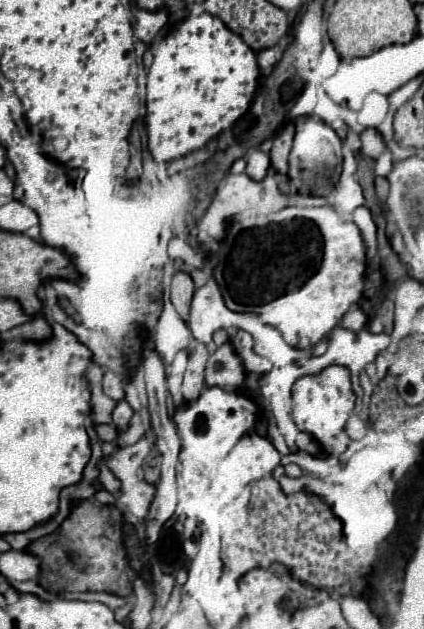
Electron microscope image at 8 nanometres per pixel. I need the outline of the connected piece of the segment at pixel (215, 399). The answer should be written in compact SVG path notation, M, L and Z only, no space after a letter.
M168 373L168 391L174 399L174 417L176 429L184 443L182 455L198 459L198 461L220 461L224 459L232 447L238 443L242 435L246 435L254 427L254 407L246 405L244 397L238 393L224 391L220 387L206 387L196 401L186 401L180 393L182 377Z

